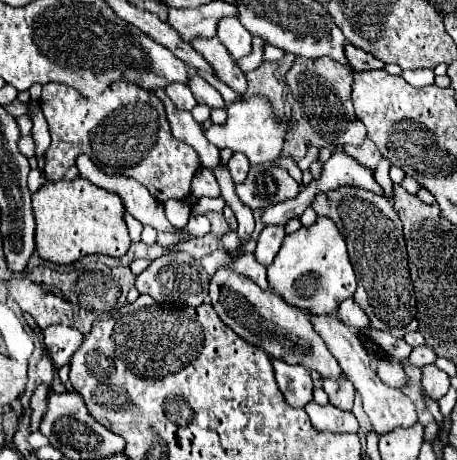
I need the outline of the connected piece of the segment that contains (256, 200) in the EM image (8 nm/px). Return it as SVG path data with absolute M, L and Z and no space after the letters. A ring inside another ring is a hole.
M270 164L252 166L248 178L236 186L236 194L242 204L252 210L264 210L268 206L280 204L288 198L294 198L298 192L300 186L294 182L288 170Z

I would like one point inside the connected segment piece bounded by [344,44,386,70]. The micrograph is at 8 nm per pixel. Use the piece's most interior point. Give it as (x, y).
(360, 60)

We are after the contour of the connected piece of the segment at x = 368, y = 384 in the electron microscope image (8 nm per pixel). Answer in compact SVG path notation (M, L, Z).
M308 312L308 318L312 320L314 324L314 330L322 336L322 340L326 342L326 346L330 348L330 352L336 356L340 368L346 372L346 376L350 378L350 382L354 384L354 388L360 392L362 396L362 402L364 402L364 412L368 414L372 426L374 426L374 432L376 434L384 434L384 430L394 430L398 426L412 426L418 422L418 414L414 410L414 404L412 400L402 394L400 390L392 390L388 386L384 386L378 376L374 374L374 368L372 368L372 360L368 356L368 352L364 350L362 342L358 340L356 332L352 328L346 328L346 324L342 324L342 320L338 320L338 316L314 316Z

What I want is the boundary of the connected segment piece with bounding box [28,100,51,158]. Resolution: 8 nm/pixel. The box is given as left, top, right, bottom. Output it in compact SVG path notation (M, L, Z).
M32 100L28 103L28 112L31 114L33 121L32 136L36 144L35 157L39 158L46 152L51 143L48 124L40 107Z

